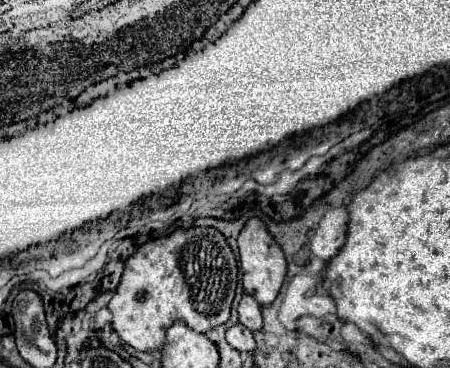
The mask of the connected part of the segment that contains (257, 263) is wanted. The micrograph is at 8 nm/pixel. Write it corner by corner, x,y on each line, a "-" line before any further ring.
251,217
245,223
245,227
239,233
237,243
239,243
239,257
241,257
245,291
251,293
259,301
259,305
273,303
273,299
277,297
277,293
285,281
285,273
287,273
287,261
285,261
281,247
273,239
273,235
265,229
263,221
257,217

